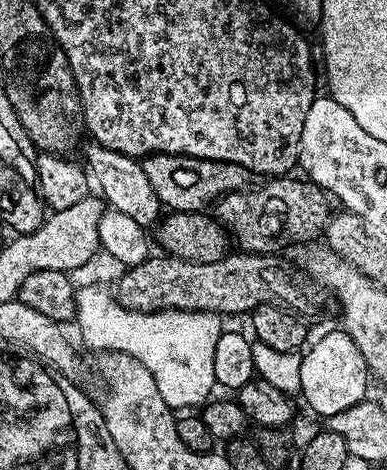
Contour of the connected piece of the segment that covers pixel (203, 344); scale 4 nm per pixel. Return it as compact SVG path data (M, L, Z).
M80 285L76 291L76 315L75 324L80 324L80 333L84 336L84 341L92 349L104 349L100 351L115 351L117 353L128 353L134 359L138 359L138 363L142 363L142 367L146 367L146 371L150 371L150 375L154 375L154 383L158 383L158 391L162 391L162 399L168 404L169 409L173 411L192 411L197 407L203 406L205 402L213 396L212 389L217 388L214 379L214 347L218 347L218 339L222 332L220 326L221 318L215 313L188 313L184 309L160 309L157 313L139 313L133 309L127 309L117 303L115 296L111 292L108 293L100 285Z

